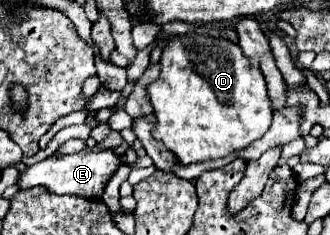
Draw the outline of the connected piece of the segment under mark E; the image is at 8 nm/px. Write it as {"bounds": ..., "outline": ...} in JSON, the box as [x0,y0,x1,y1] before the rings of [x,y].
{"bounds":[18,149,122,199],"outline":[[[104,149],[104,151],[78,151],[72,155],[64,153],[54,153],[46,157],[44,161],[30,165],[24,173],[20,173],[18,185],[22,189],[28,187],[46,187],[50,193],[56,195],[80,195],[86,199],[98,199],[104,193],[106,183],[112,179],[116,169],[122,165],[122,155],[118,155],[114,149]]]}

